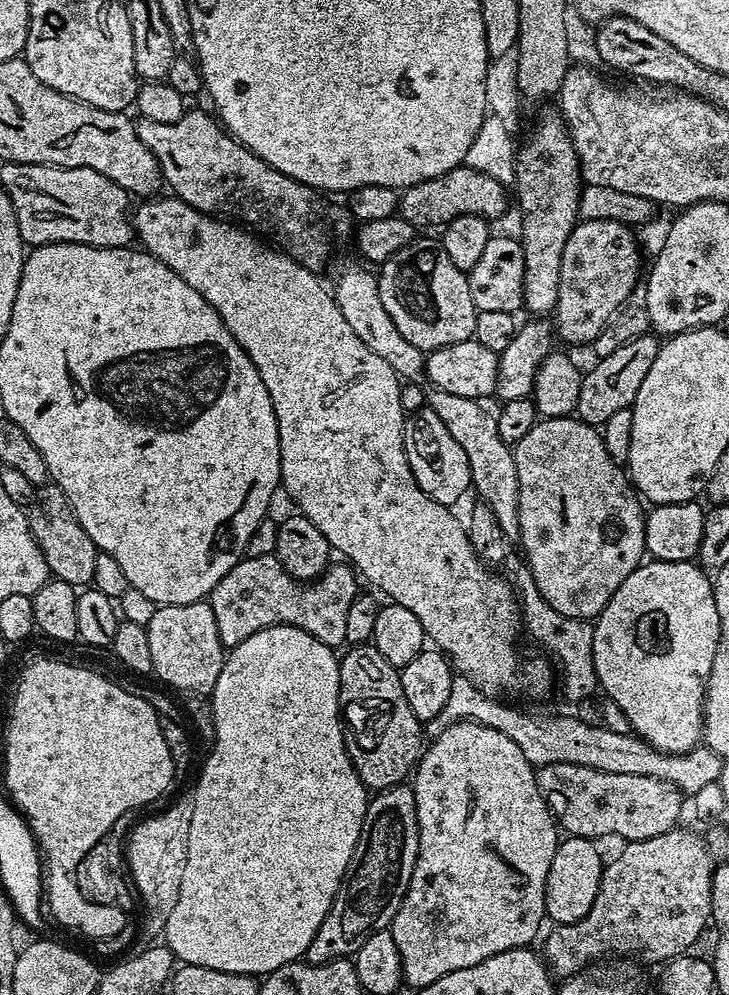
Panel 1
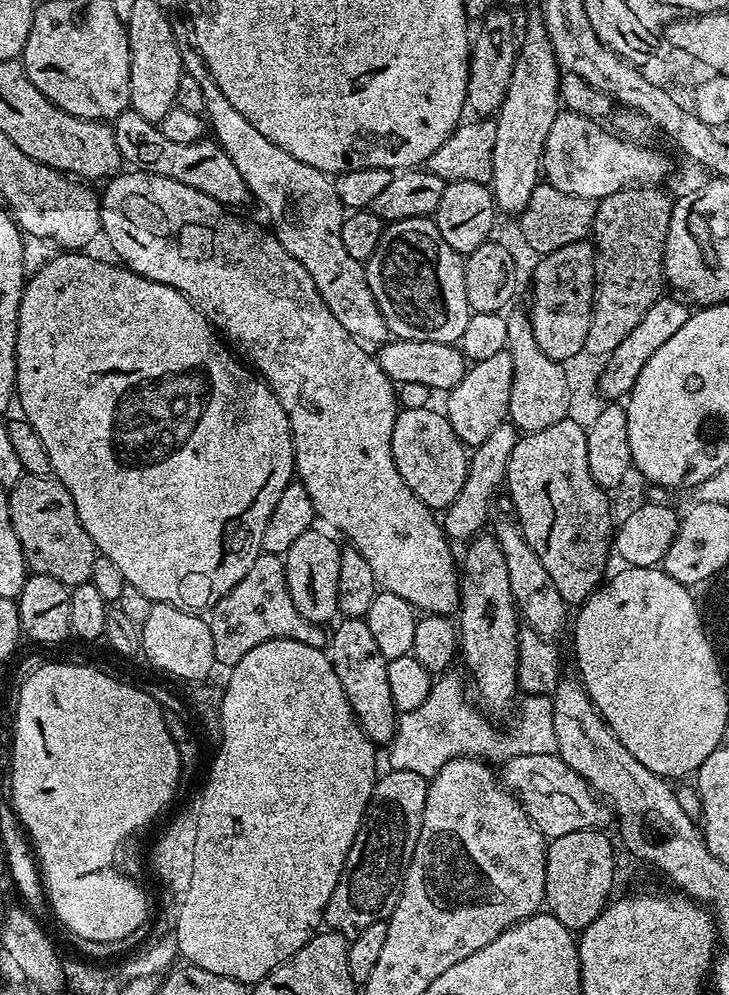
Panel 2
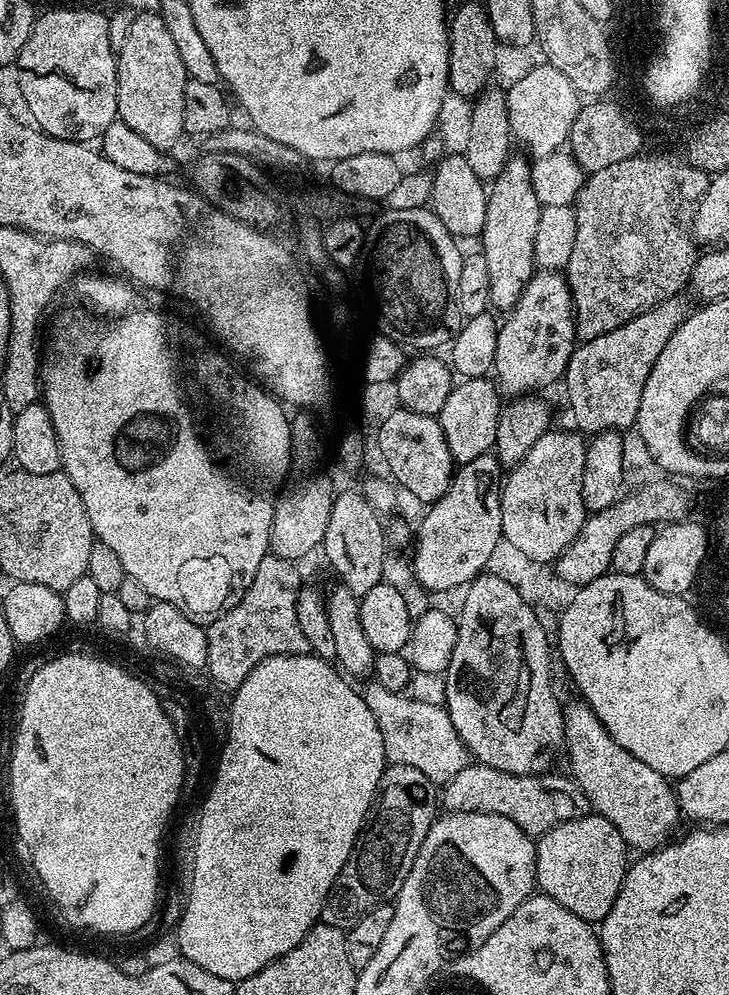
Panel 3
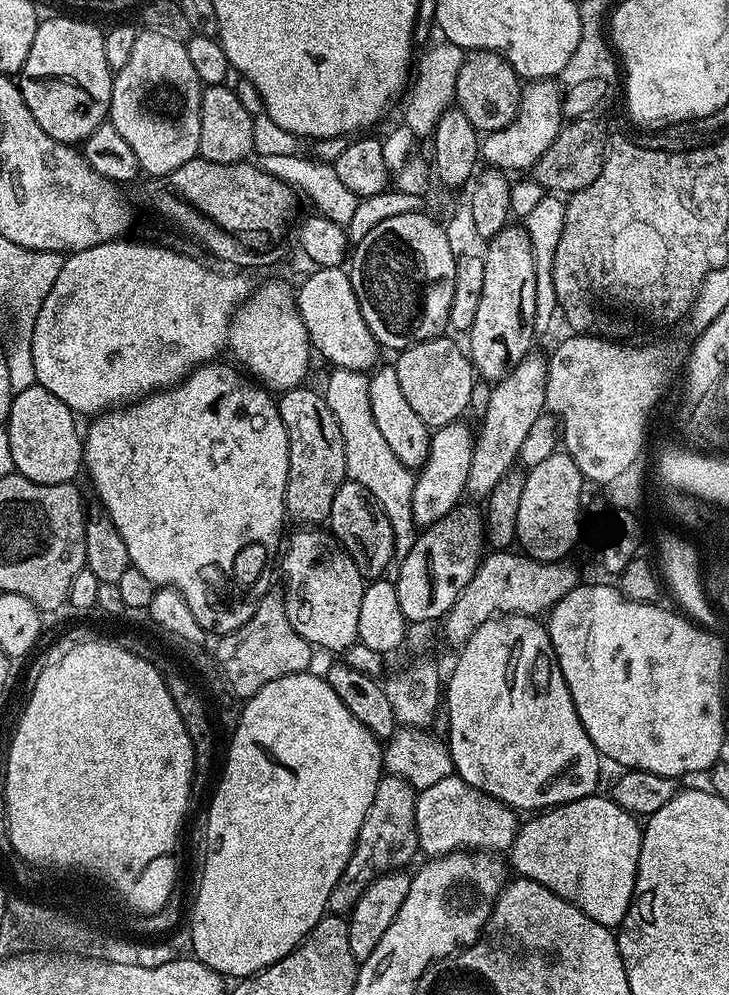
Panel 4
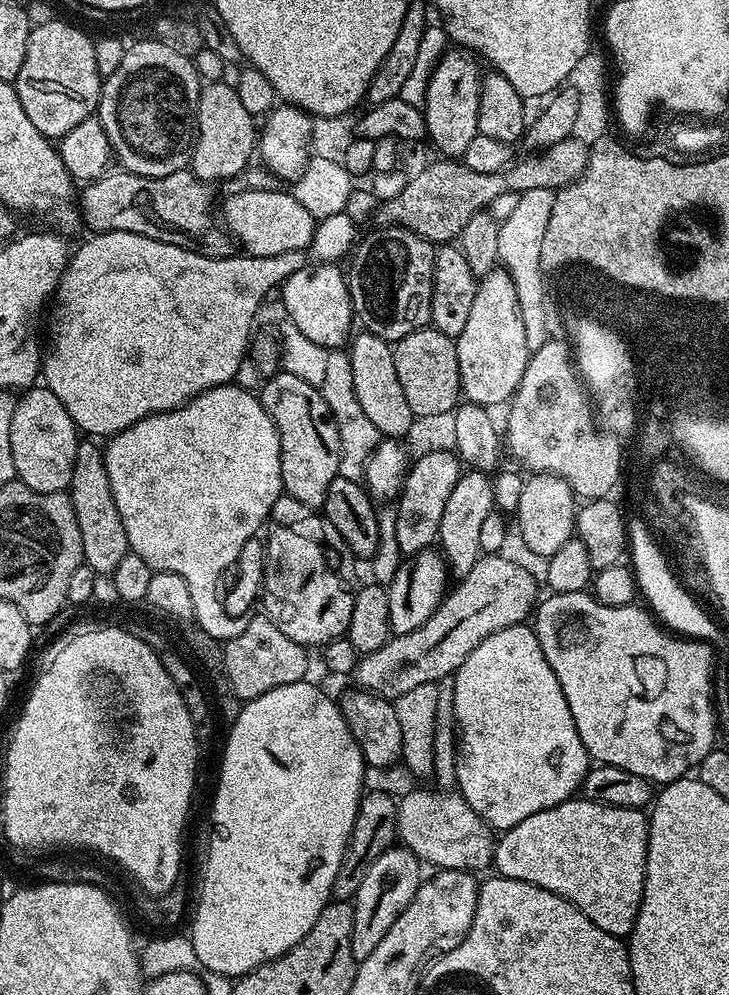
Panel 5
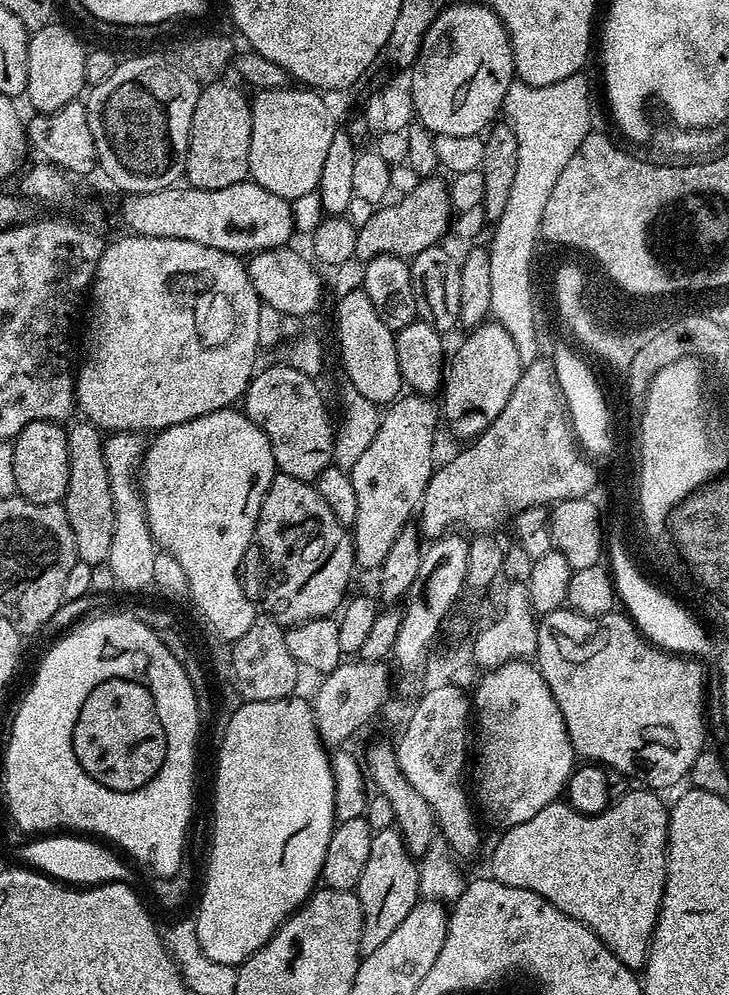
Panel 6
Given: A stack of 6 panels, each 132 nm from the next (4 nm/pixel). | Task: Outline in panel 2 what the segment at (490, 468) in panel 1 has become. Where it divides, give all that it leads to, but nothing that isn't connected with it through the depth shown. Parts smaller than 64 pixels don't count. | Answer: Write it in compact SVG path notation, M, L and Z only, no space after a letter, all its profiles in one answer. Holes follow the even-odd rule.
M515 519L500 520L494 529L498 546L502 546L502 558L506 558L506 571L510 574L510 590L516 599L517 613L523 621L545 638L556 638L556 635L565 628L570 620L570 605L558 594L558 586L554 586L554 578L546 574L546 566L530 550L526 538L522 534L519 524Z

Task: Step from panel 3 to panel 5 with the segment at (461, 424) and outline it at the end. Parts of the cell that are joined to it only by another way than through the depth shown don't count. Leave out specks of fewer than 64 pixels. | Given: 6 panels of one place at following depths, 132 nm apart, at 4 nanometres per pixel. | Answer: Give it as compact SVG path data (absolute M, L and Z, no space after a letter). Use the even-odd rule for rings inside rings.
M455 451L422 452L411 461L404 487L394 509L397 516L398 548L405 557L417 556L437 543L446 502L462 475L462 463Z

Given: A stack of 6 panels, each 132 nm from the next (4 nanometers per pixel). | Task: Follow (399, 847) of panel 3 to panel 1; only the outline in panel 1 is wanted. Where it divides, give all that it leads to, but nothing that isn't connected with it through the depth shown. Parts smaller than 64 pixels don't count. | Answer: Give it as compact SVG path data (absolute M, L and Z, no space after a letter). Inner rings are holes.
M411 783L395 784L393 788L377 791L369 799L354 854L318 934L314 934L314 942L310 942L307 963L324 964L327 960L355 957L370 934L391 925L414 874L419 833Z

